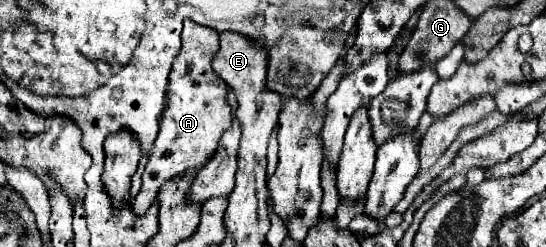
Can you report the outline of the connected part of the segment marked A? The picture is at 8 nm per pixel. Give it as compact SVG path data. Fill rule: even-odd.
M184 19L182 47L174 59L170 71L170 83L166 93L166 107L160 117L160 133L154 141L150 159L142 175L142 189L132 201L132 211L144 215L154 203L158 189L172 177L182 175L186 169L200 169L216 153L218 141L232 123L232 109L226 101L228 85L212 69L212 57L218 49L218 33L210 27L202 27L192 19Z

